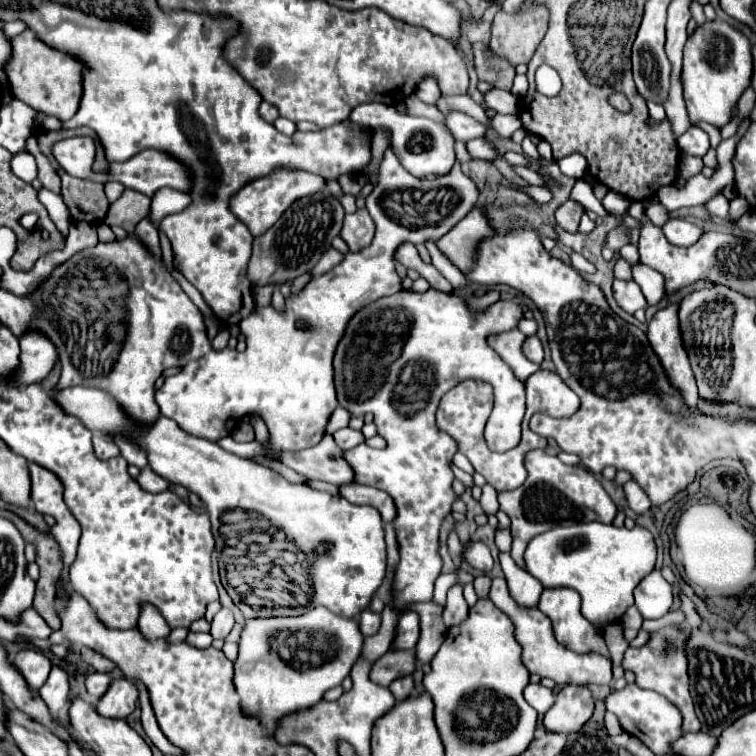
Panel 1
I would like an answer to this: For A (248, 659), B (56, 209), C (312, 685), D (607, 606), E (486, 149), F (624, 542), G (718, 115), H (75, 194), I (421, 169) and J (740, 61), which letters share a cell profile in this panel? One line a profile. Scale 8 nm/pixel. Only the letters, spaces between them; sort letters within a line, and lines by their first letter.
A C
B
D F
E
G J
H
I

